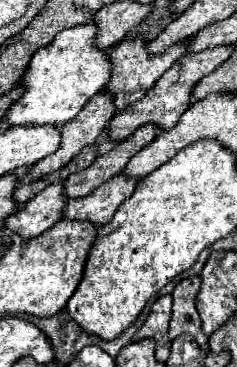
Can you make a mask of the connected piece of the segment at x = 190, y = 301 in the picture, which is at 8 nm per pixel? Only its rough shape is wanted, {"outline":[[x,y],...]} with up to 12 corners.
{"outline":[[200,277],[182,279],[172,297],[170,339],[188,333],[210,351],[200,327]]}

